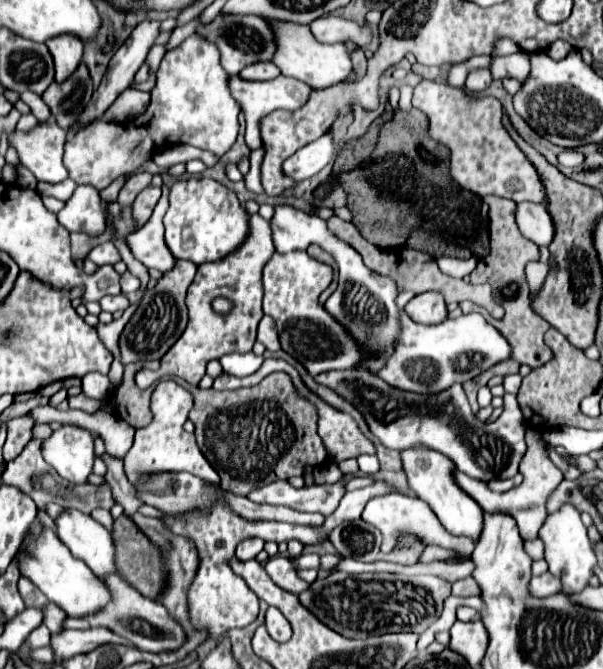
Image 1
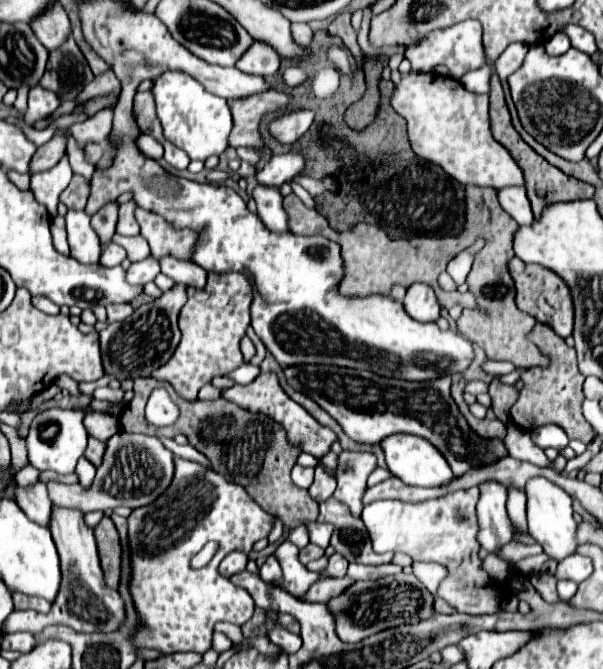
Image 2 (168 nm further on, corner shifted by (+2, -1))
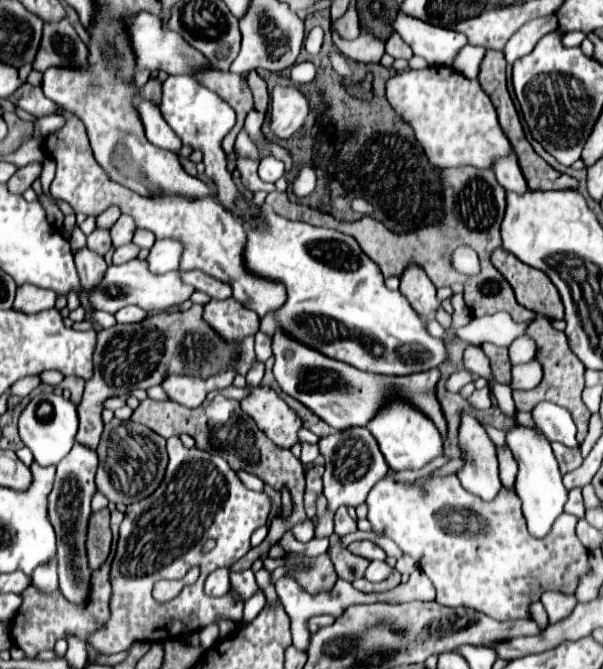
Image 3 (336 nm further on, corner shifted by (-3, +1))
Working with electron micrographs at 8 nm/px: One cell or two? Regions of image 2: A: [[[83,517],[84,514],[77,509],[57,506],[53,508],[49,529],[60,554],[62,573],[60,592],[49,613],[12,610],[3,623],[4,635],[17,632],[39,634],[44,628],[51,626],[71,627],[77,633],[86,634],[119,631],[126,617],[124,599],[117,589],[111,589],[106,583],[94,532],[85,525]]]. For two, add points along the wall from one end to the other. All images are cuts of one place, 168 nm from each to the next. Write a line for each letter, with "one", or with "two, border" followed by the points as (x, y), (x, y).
A: one

